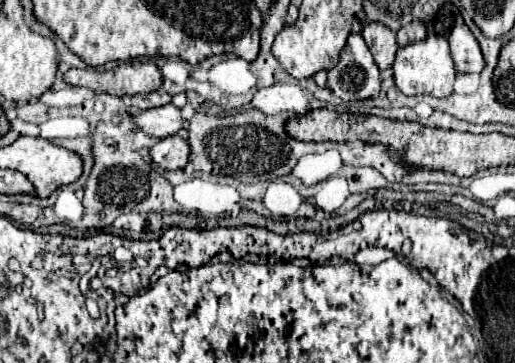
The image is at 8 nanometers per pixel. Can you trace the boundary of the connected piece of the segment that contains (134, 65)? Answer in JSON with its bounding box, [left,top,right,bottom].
[65,60,163,96]

